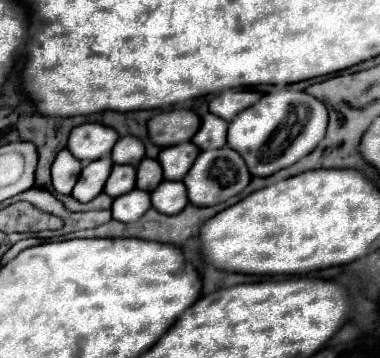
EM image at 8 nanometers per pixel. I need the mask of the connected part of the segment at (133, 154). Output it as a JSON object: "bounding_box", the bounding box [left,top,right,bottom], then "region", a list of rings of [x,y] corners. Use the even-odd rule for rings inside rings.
{"bounding_box":[112,137,144,165],"region":[[[122,137],[112,149],[112,161],[122,165],[138,165],[140,159],[144,159],[144,145],[138,137]]]}

